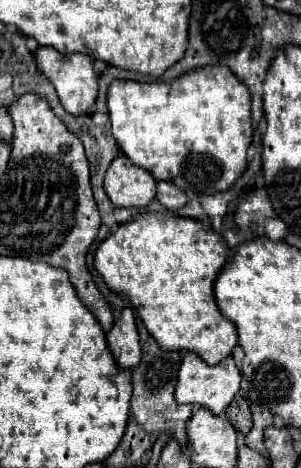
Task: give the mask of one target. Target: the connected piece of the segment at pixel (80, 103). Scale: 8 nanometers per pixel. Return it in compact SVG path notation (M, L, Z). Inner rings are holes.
M38 47L34 57L36 57L38 69L54 85L64 109L72 115L90 113L90 109L94 105L94 99L96 99L96 93L98 93L98 75L94 73L94 65L92 65L90 55L82 55L82 53L62 55L62 53L54 51L52 47Z

